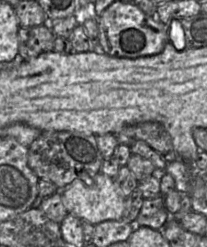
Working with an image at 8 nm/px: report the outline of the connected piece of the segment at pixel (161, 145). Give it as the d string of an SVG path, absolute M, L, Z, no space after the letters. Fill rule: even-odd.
M148 121L128 125L113 134L115 134L119 144L130 146L136 141L143 141L159 153L165 161L172 162L178 159L171 135L159 122Z

